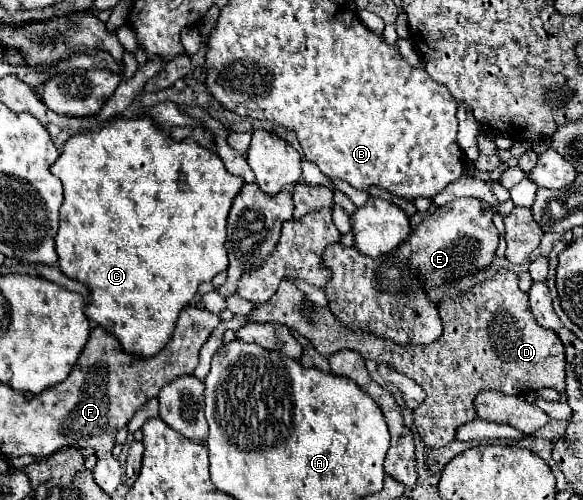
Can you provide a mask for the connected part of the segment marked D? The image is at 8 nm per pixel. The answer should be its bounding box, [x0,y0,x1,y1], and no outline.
[246,269,566,447]

